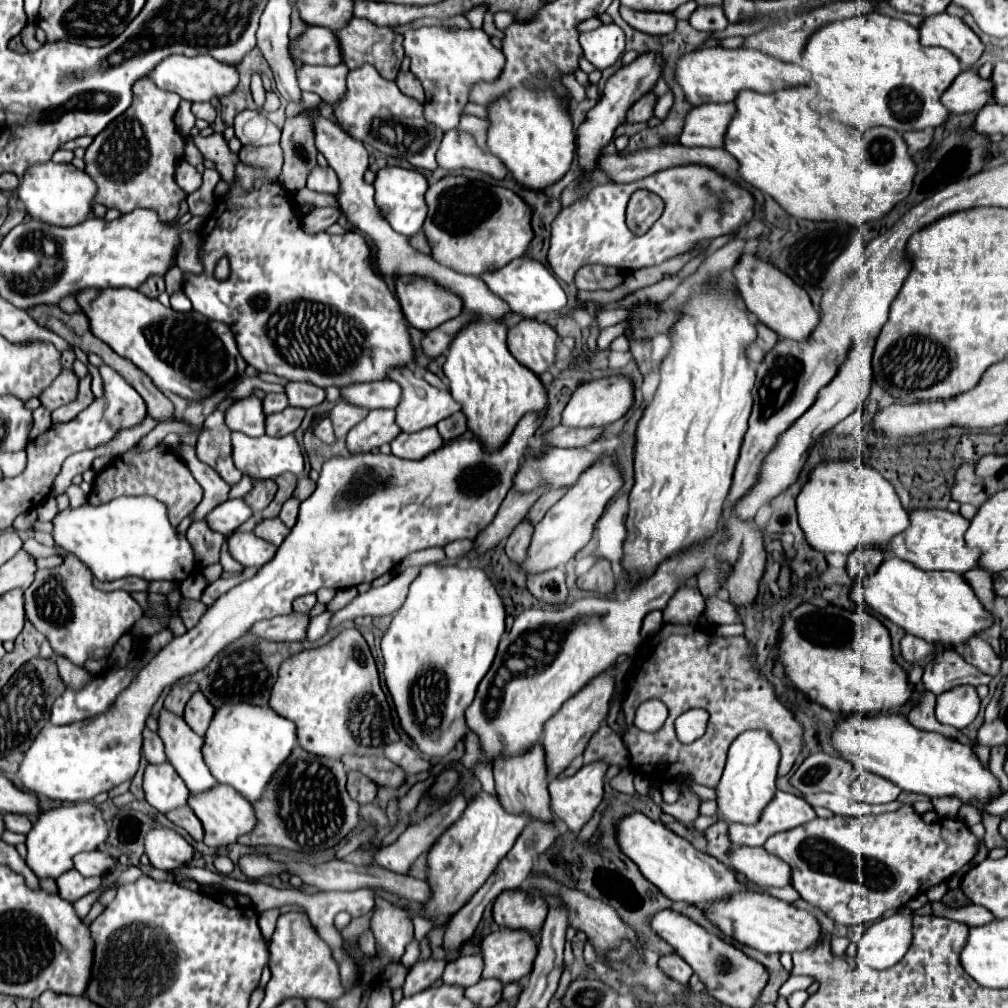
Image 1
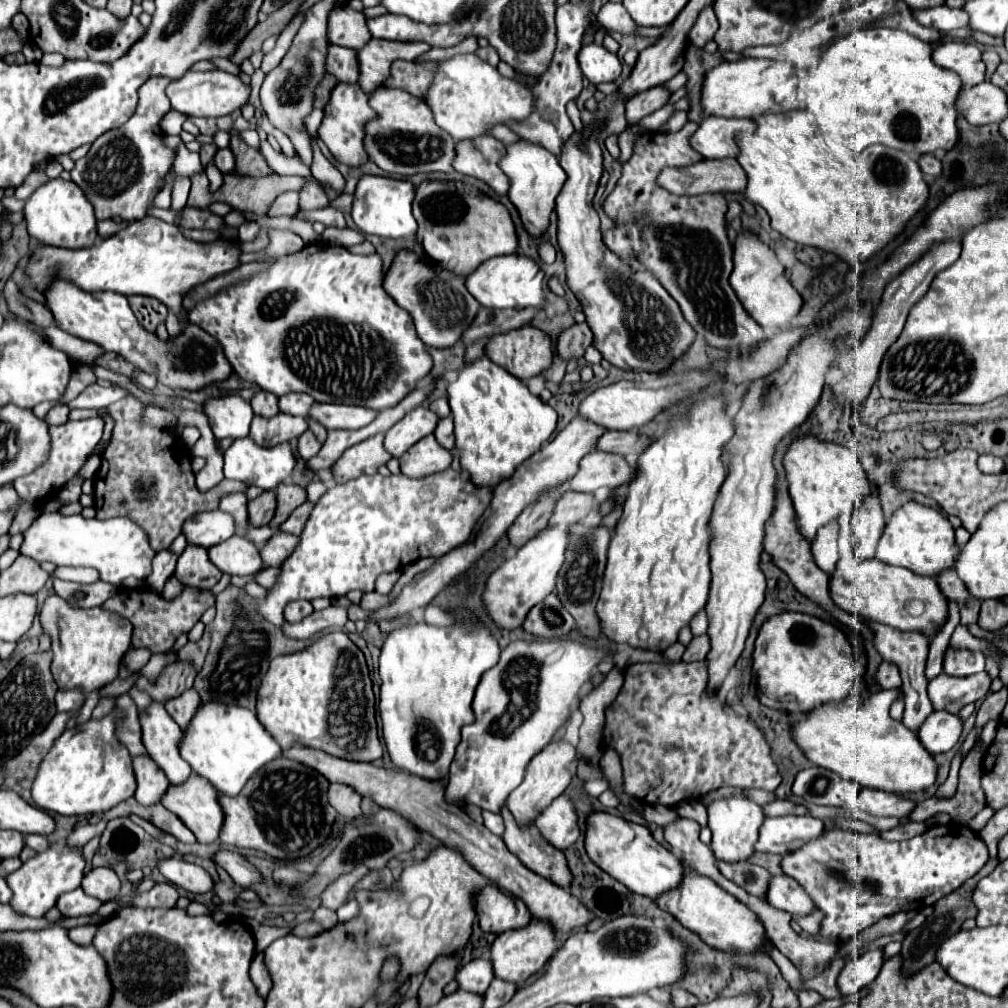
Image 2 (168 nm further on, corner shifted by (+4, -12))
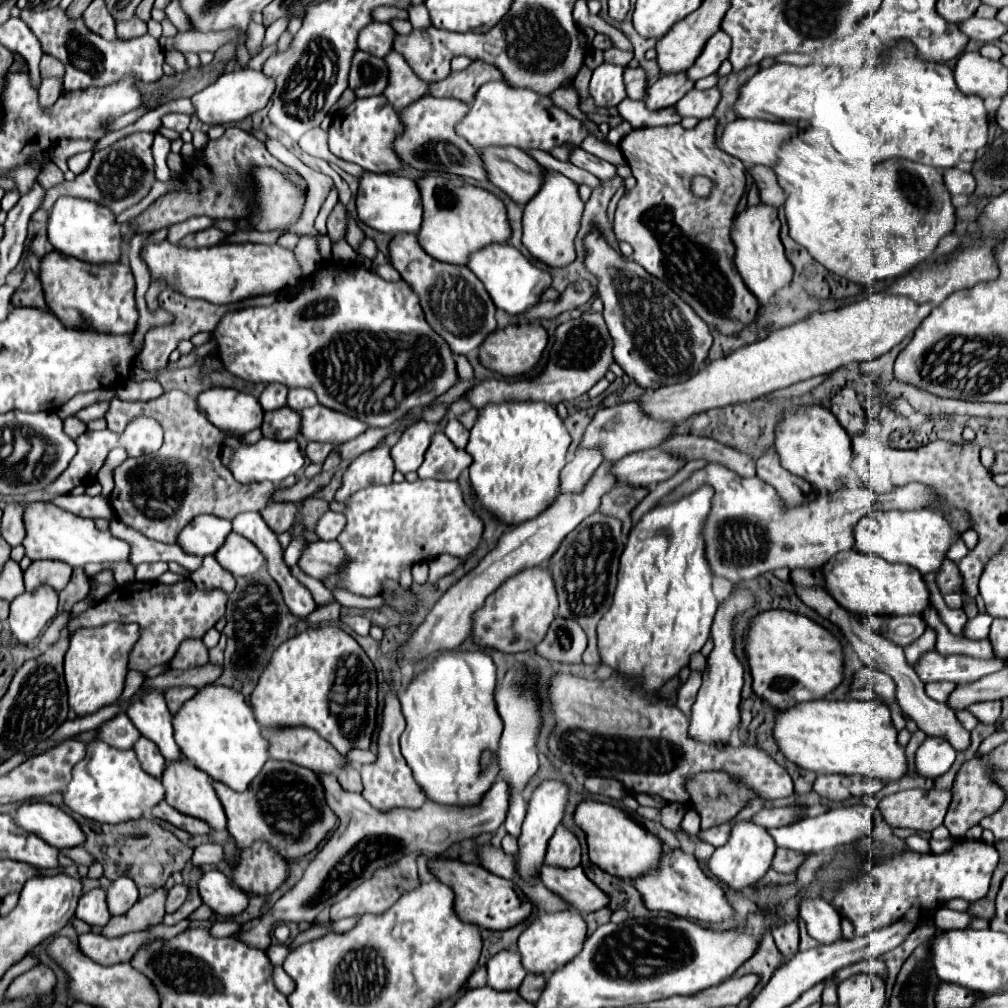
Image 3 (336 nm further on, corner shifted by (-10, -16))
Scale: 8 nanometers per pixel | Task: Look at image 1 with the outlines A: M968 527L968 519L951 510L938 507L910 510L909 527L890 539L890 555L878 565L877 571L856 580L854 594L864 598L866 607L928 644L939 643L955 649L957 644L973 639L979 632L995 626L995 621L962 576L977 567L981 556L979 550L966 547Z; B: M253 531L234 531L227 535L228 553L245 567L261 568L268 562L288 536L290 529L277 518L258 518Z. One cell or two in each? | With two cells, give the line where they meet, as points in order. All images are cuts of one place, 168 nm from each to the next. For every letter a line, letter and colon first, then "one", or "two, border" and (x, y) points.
A: two, border (890, 554), (892, 553), (899, 558), (905, 559), (923, 570), (951, 570), (961, 575)
B: two, border (253, 531), (255, 535), (262, 537), (277, 547)

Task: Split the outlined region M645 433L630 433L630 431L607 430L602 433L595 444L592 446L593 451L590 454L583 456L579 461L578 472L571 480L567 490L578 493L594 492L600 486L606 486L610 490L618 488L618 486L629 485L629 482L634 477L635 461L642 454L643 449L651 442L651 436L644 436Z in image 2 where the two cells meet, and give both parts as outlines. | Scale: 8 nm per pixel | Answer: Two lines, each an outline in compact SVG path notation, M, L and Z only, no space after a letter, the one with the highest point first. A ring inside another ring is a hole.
M607 430L602 433L595 444L593 451L619 454L627 459L631 465L635 465L643 449L651 442L651 436L645 433L630 433L630 431Z
M592 451L579 461L578 472L569 480L567 490L594 492L600 486L614 490L623 484L629 485L634 473L635 467L622 455Z

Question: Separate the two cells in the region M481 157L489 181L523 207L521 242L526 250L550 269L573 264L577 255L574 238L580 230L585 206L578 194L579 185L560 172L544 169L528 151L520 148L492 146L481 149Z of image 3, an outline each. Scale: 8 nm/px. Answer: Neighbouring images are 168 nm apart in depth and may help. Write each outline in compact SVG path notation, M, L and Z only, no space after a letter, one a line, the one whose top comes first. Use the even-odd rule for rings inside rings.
M492 146L481 149L489 181L524 207L542 188L547 169L528 151L516 147Z
M547 169L542 188L523 207L522 245L536 260L543 262L550 269L565 268L576 260L574 238L580 230L580 218L585 206L578 194L578 187L579 185L564 174Z

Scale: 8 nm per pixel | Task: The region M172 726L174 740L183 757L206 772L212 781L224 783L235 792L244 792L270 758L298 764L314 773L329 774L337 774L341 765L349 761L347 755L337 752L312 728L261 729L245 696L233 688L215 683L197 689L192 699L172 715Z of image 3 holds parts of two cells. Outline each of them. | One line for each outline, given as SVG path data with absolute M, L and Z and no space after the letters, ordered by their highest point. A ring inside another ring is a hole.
M206 684L197 689L192 699L172 715L174 740L180 747L183 757L191 760L196 768L206 772L212 781L226 784L235 792L244 792L254 777L261 772L265 762L270 759L268 755L269 742L261 736L261 727L257 724L251 705L241 692L219 684Z
M268 727L261 729L261 736L269 742L270 758L298 764L314 773L337 774L341 765L349 761L312 728Z

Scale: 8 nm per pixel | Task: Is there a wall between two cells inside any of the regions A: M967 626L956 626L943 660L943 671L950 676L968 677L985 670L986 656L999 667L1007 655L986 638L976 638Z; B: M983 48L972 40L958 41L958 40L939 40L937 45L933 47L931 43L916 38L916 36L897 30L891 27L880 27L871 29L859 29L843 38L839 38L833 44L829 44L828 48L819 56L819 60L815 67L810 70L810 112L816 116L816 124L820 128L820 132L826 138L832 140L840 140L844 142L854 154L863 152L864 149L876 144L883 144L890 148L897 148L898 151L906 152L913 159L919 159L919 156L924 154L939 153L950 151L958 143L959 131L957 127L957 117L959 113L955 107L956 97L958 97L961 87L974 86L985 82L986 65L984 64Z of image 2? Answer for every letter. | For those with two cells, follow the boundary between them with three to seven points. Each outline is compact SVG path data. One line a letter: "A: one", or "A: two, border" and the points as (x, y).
A: two, border (948, 649), (964, 648), (971, 651), (978, 650), (986, 655)
B: two, border (933, 47), (930, 58), (939, 65), (953, 71), (963, 86)

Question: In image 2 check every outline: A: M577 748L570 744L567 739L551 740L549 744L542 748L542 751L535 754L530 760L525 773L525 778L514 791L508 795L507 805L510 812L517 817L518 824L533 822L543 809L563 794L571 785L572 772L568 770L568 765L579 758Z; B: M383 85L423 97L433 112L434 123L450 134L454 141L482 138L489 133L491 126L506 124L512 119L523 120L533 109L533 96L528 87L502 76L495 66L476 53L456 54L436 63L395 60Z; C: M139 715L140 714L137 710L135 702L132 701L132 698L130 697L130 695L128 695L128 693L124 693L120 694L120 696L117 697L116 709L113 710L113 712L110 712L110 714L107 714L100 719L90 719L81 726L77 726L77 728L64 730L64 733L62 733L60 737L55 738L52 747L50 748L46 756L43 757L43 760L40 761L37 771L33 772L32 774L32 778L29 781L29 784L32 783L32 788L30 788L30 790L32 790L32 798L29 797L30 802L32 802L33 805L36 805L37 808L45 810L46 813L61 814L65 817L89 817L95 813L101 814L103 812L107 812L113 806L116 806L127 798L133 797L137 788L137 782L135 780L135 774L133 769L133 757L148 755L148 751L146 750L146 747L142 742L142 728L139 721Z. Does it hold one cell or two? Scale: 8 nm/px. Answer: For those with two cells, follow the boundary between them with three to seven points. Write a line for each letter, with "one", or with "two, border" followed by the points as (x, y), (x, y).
A: one
B: two, border (435, 63), (432, 66), (429, 86), (423, 96)
C: two, border (116, 709), (122, 708), (125, 713), (124, 720), (117, 728), (116, 734), (132, 757)

